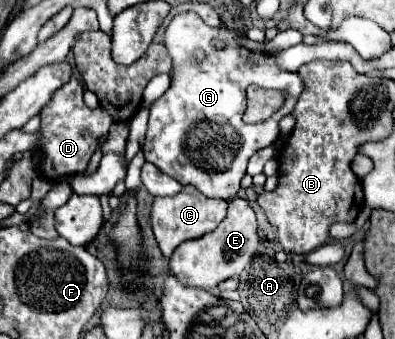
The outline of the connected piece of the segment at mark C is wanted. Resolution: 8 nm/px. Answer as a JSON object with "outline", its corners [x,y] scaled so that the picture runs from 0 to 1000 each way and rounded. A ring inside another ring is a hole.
{"outline":[[[468,546],[458,569],[438,581],[392,581],[382,611],[382,664],[387,664],[387,687],[413,758],[428,764],[463,711],[499,705],[539,681],[570,646],[570,622],[575,622],[575,593],[529,587],[509,575],[509,563],[499,563],[489,546]]]}

